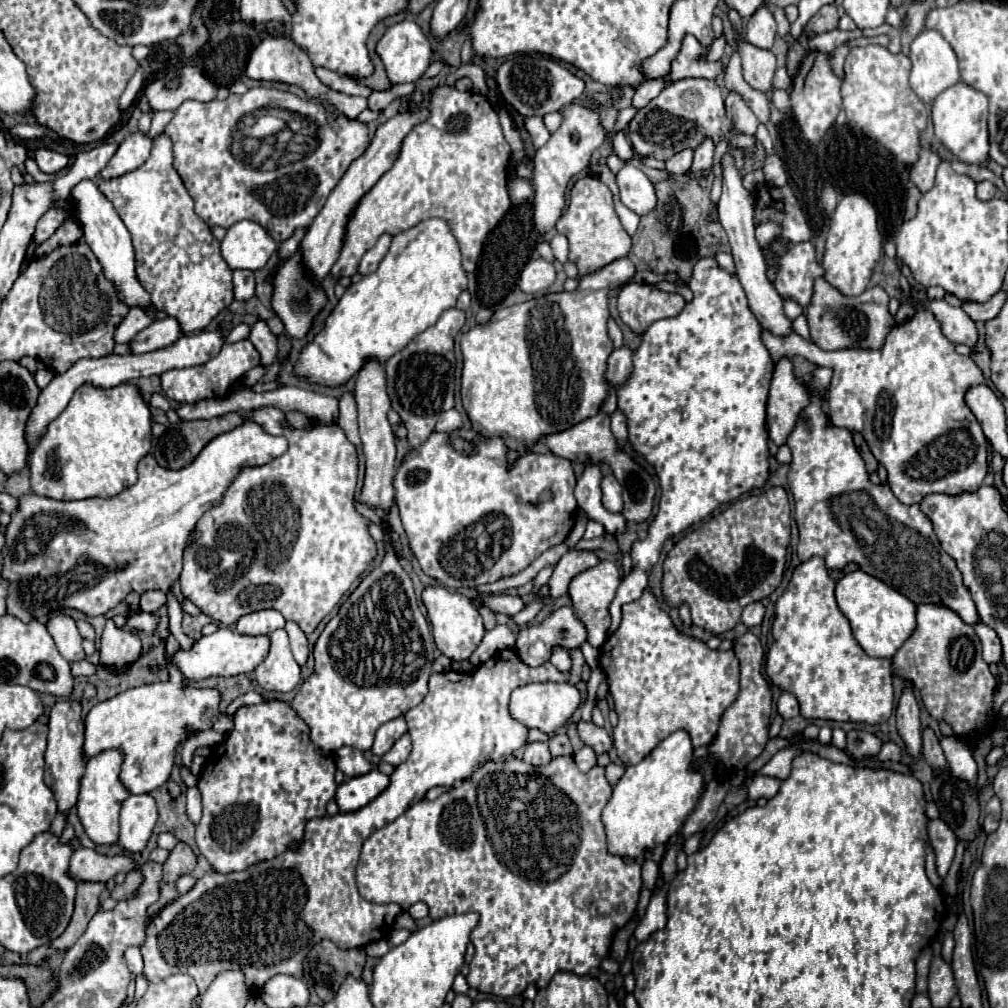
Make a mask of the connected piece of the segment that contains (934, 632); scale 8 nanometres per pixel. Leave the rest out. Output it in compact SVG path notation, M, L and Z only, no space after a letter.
M919 605L917 607L917 629L911 639L893 655L893 675L903 681L911 681L913 687L921 693L921 701L931 717L937 721L945 721L953 727L957 737L979 737L995 731L997 715L993 715L993 693L997 689L997 681L989 671L989 665L981 657L981 641L975 635L971 625L965 625L961 617L943 607L943 605Z

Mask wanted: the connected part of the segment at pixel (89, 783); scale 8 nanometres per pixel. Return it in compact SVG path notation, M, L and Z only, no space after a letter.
M105 751L99 753L97 757L91 757L87 761L85 775L81 779L81 789L79 789L79 801L77 801L77 813L83 823L83 829L87 837L95 845L113 845L117 841L119 833L119 809L121 803L129 797L129 791L123 787L119 781L119 769L123 763L121 751Z

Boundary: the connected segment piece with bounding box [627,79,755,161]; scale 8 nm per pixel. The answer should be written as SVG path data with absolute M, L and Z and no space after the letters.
M681 79L665 87L631 119L627 133L633 149L639 155L663 161L671 159L683 149L695 149L705 137L711 137L717 143L723 133L731 145L741 147L743 151L751 149L755 143L755 137L747 137L733 127L731 119L725 115L721 89L711 79Z

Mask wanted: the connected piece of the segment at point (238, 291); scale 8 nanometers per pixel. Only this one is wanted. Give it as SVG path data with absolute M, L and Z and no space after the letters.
M243 269L233 271L233 295L237 301L247 301L255 295L253 271L243 271Z

